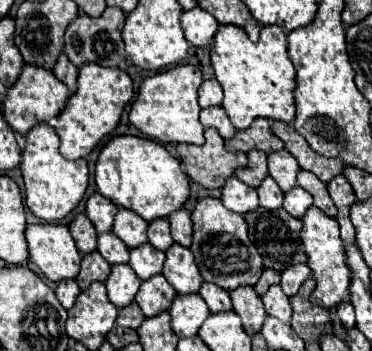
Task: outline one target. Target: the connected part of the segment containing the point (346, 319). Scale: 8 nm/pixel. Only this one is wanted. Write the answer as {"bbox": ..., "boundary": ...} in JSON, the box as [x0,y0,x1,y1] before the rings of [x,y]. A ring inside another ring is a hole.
{"bbox":[336,301,354,327],"boundary":[[[344,301],[342,305],[338,305],[336,311],[338,311],[338,317],[344,327],[354,327],[354,307],[350,301]]]}

